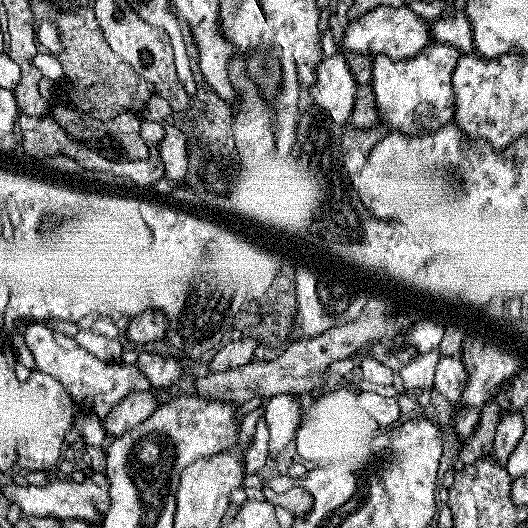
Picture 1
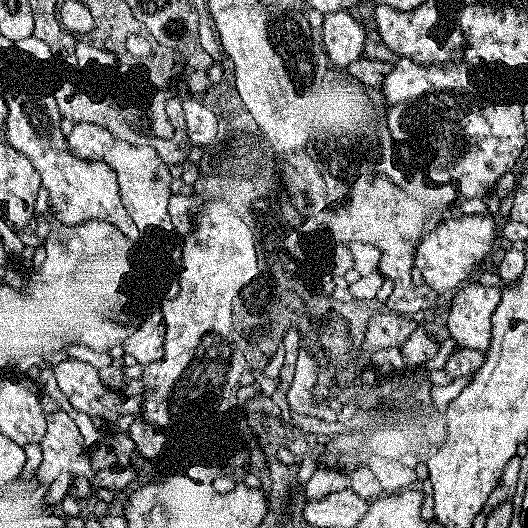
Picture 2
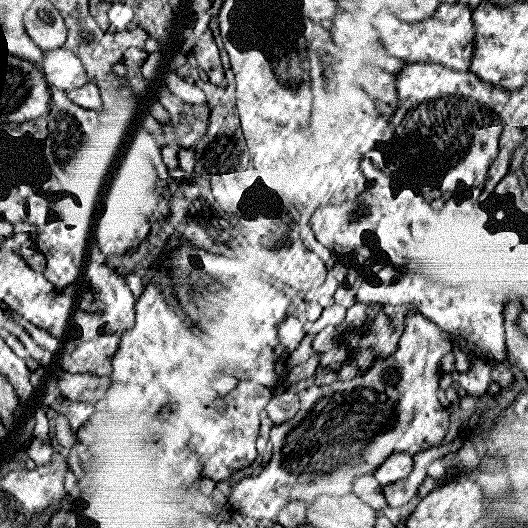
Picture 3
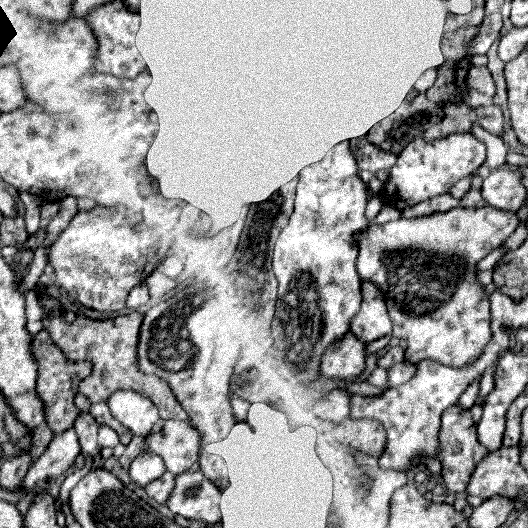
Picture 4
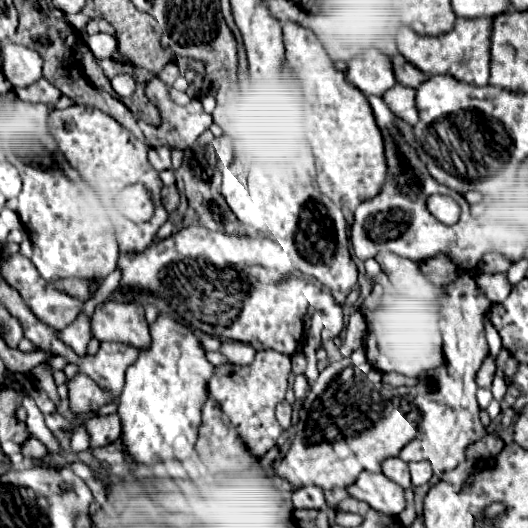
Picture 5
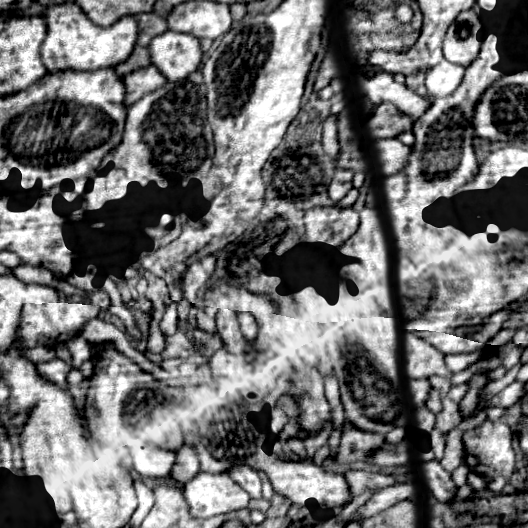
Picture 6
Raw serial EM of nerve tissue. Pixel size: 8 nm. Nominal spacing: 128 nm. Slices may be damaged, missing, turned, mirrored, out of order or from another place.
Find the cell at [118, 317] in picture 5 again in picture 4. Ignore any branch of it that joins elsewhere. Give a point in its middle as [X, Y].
[427, 267]

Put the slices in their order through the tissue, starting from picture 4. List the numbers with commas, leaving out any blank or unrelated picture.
4, 1, 2, 6, 3, 5

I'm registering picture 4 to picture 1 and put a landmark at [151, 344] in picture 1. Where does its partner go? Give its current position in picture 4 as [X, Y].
[356, 386]

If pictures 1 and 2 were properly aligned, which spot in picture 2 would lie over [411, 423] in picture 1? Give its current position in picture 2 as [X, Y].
[410, 484]

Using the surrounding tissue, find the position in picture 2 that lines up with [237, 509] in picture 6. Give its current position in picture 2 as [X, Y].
[326, 527]

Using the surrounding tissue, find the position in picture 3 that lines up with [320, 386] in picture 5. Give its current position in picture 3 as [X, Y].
[301, 414]

